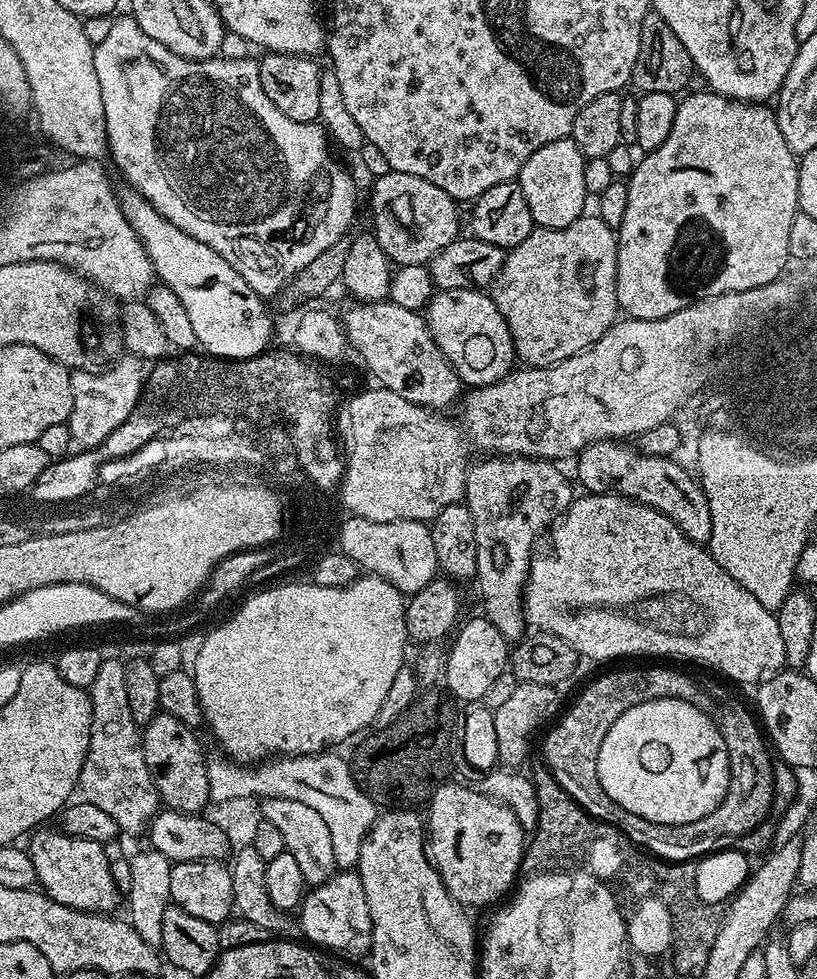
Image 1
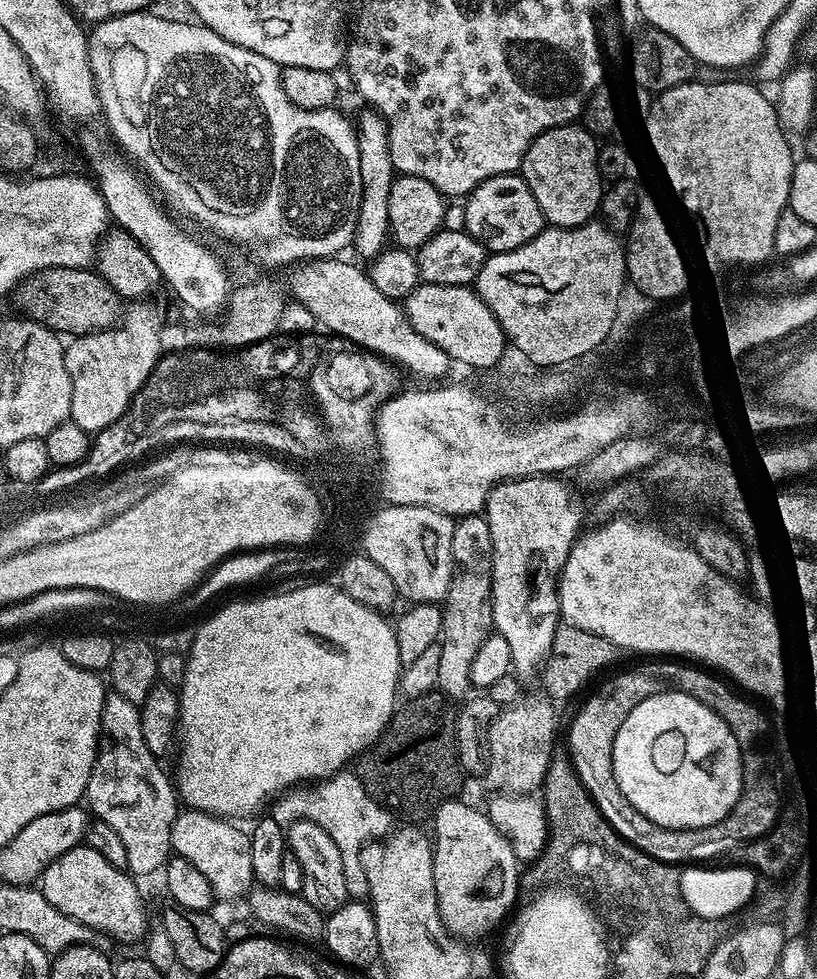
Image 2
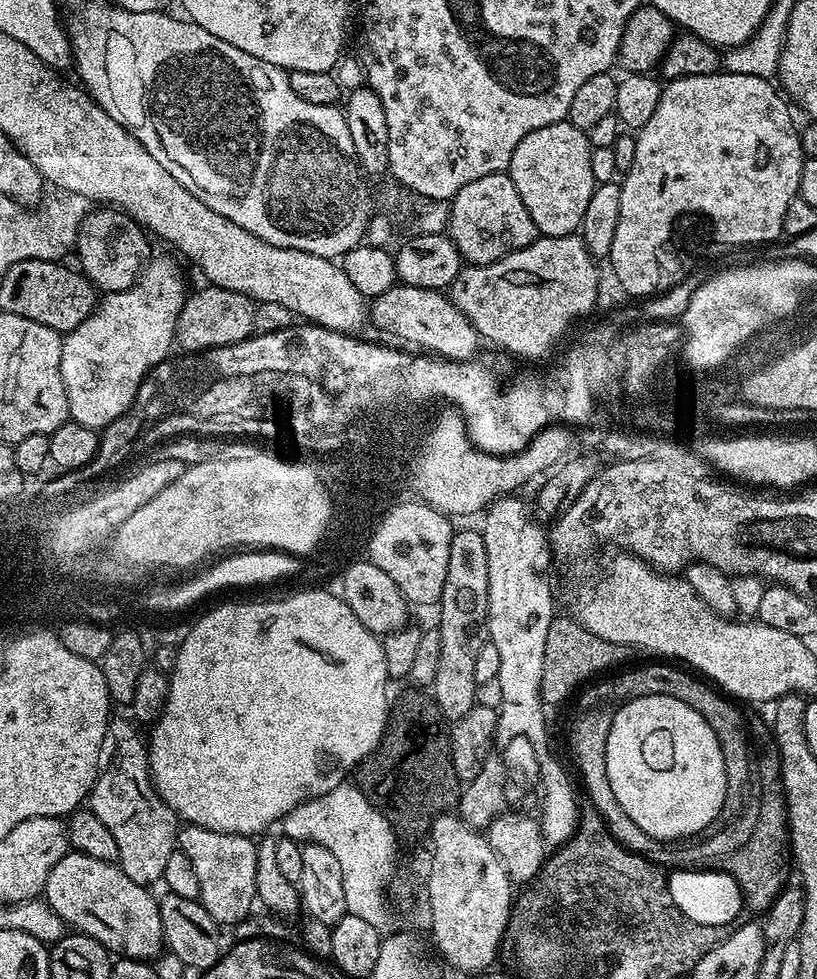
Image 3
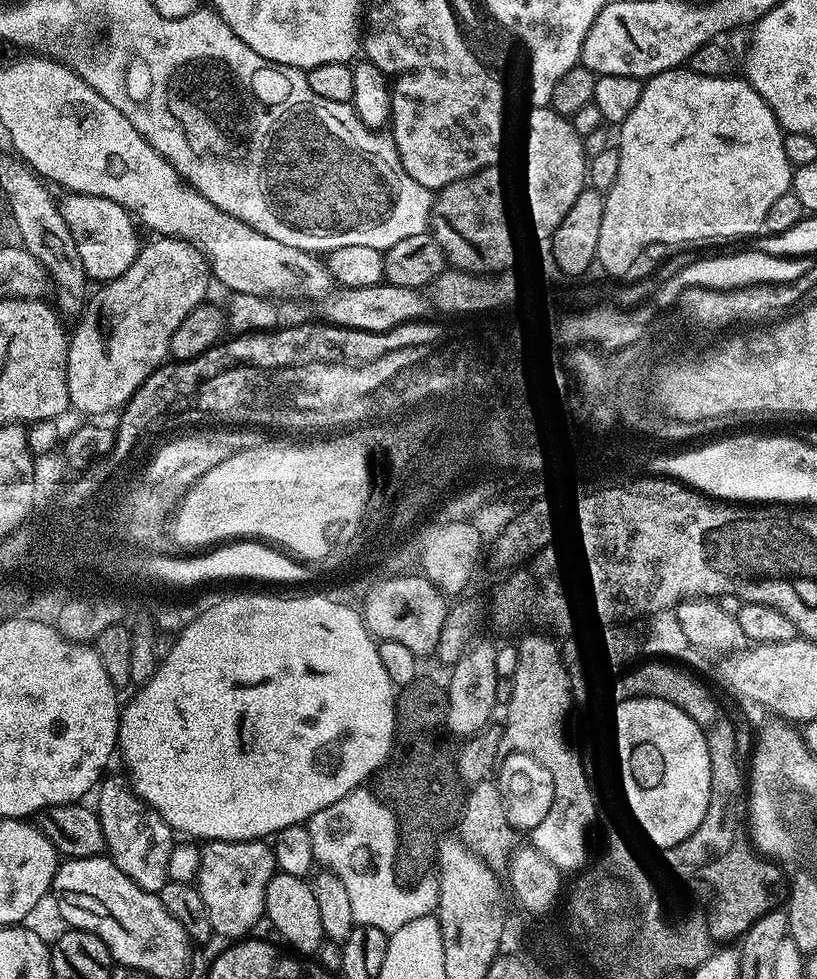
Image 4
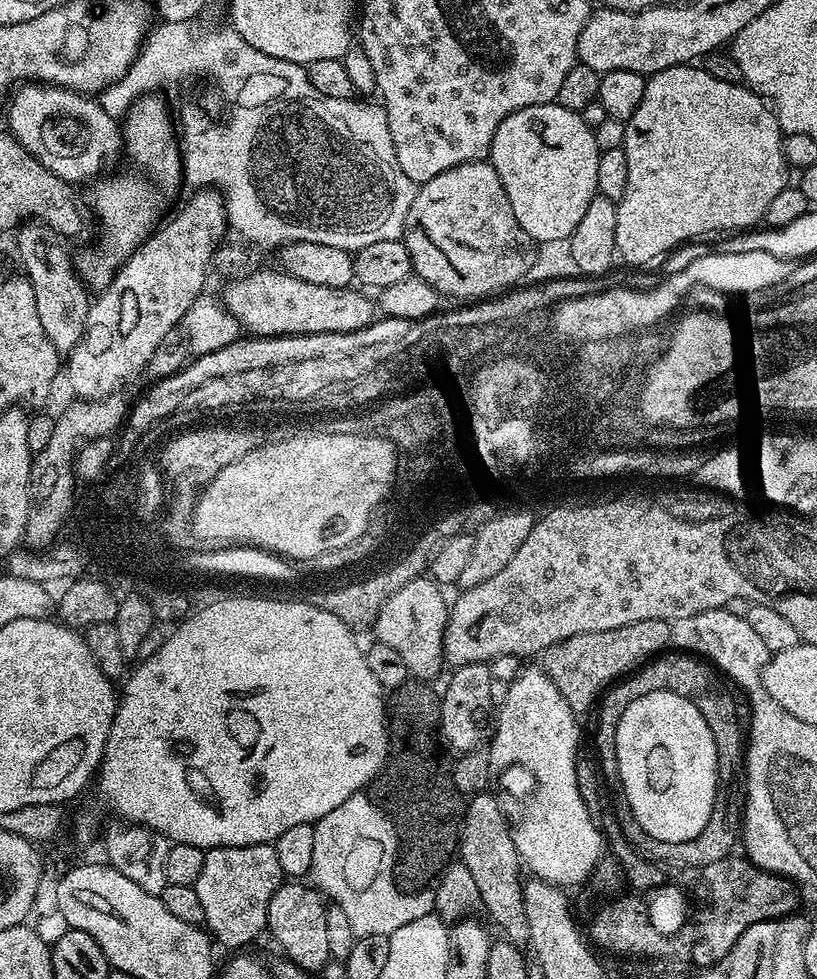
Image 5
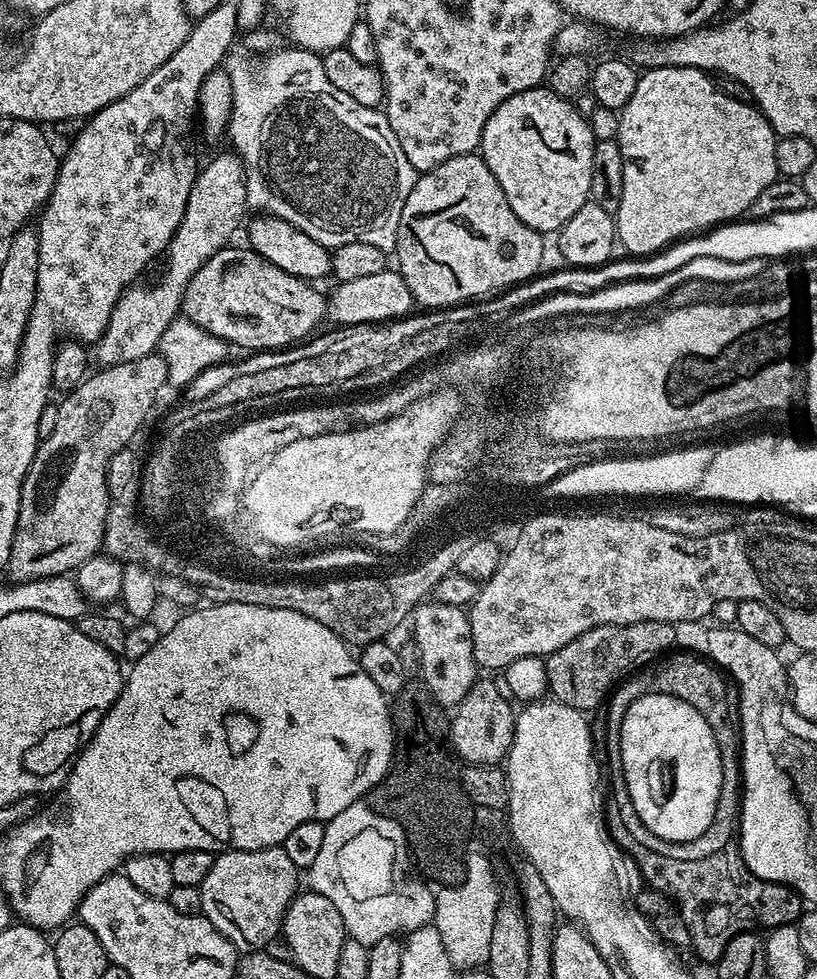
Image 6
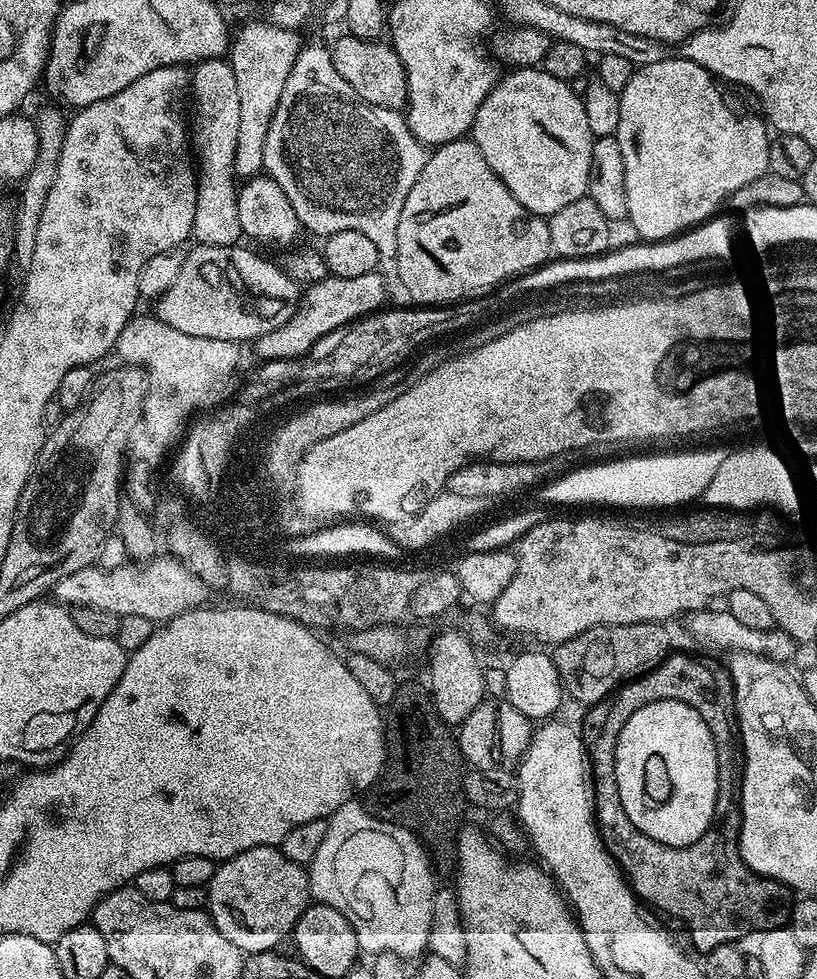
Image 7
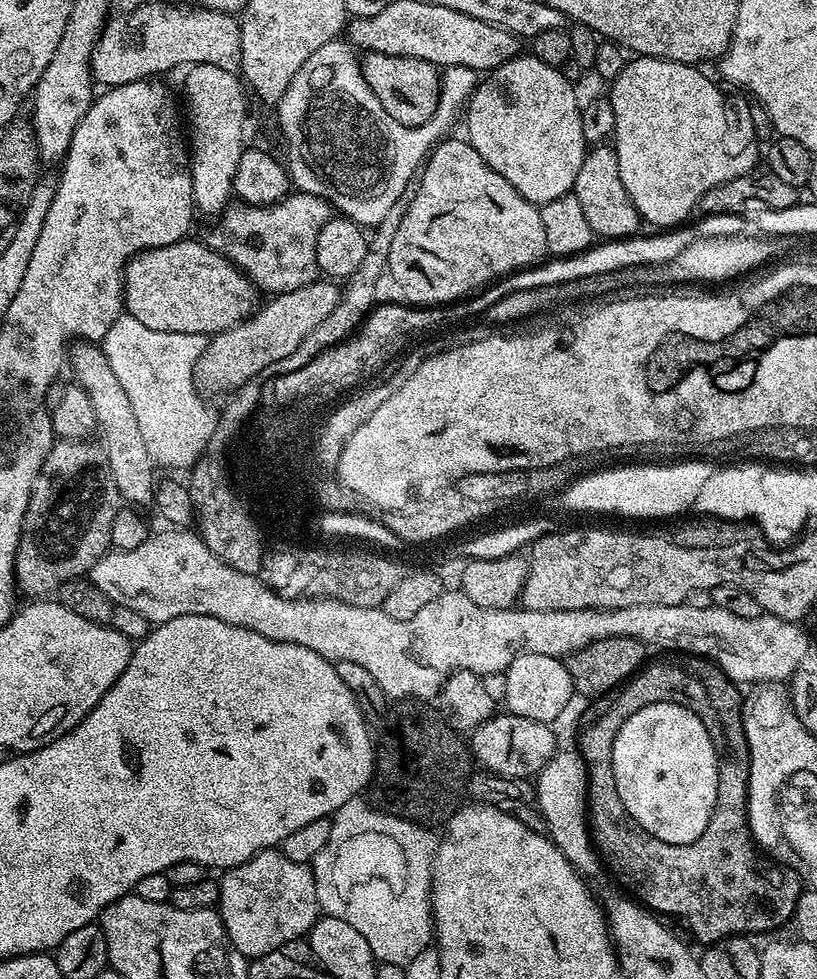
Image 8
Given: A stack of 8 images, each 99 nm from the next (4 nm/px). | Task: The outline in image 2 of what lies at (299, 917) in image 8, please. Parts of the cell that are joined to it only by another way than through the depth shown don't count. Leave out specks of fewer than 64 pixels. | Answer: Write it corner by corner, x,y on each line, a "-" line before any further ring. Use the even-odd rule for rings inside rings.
180,810
172,823
172,852
191,862
205,876
206,882
210,882
213,893
224,900
243,897
254,880
254,865
250,859
252,837
245,829
243,832
235,828
232,822
211,812

